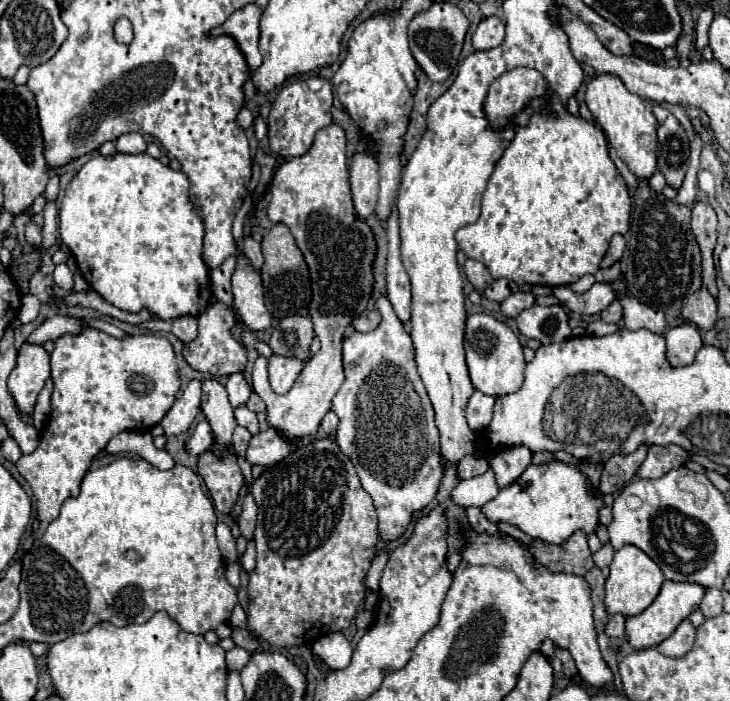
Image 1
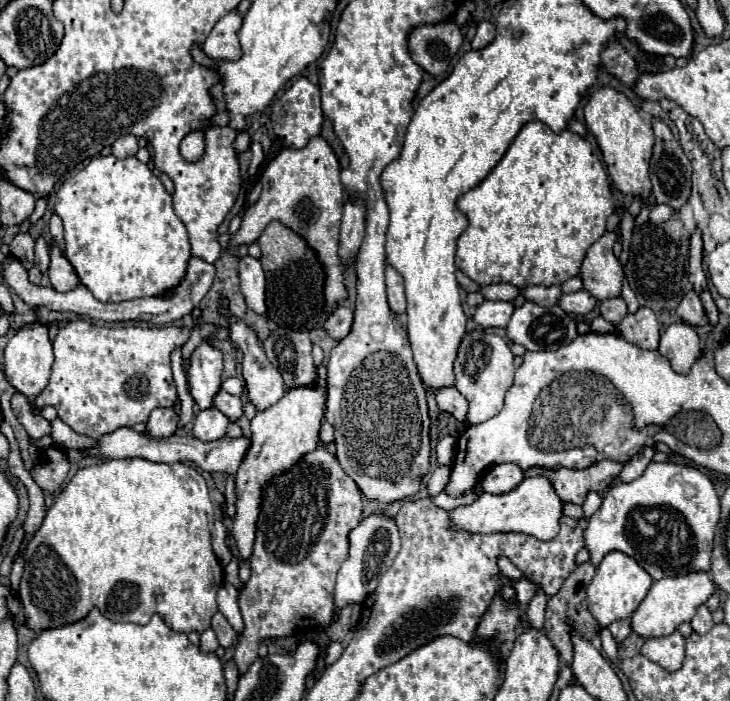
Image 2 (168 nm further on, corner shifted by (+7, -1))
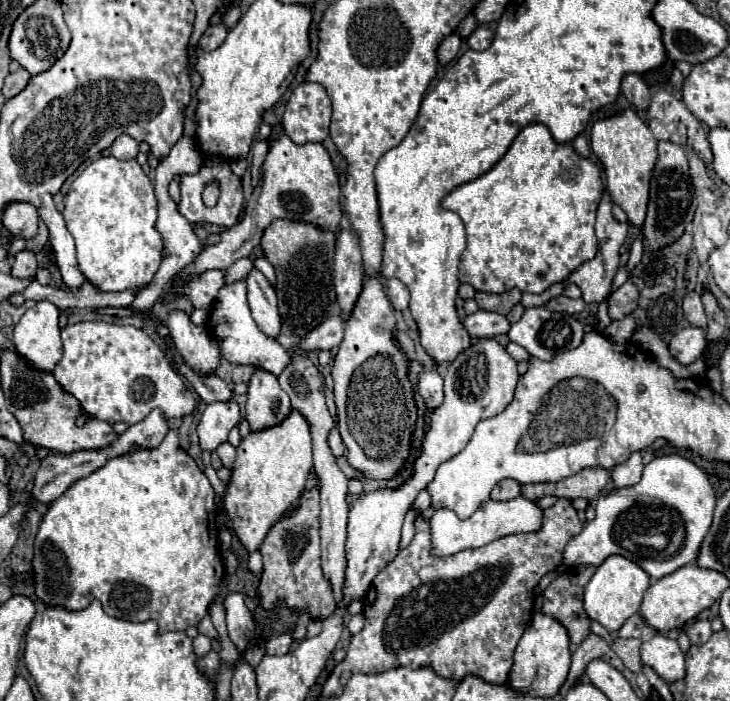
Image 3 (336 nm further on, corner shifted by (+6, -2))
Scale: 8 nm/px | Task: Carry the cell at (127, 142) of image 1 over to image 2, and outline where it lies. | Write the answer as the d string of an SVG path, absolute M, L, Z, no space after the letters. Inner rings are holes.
M124 134L112 144L112 154L116 158L128 158L128 156L134 156L136 152L138 152L138 140L132 134Z

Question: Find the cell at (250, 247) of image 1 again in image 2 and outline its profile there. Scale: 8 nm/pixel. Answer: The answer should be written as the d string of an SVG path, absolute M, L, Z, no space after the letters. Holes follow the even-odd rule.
M244 256L240 258L240 266L238 266L238 276L240 276L240 288L242 294L246 298L248 308L252 308L258 314L266 312L266 304L264 304L264 272L260 266L258 258L252 256Z

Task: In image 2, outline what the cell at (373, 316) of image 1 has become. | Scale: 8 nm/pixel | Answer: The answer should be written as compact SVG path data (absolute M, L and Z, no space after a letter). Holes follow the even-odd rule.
M338 306L338 308L330 314L330 318L326 320L324 330L326 330L332 338L342 340L342 338L346 338L346 336L350 334L352 322L354 322L352 310L348 310L348 308L344 308L344 306Z

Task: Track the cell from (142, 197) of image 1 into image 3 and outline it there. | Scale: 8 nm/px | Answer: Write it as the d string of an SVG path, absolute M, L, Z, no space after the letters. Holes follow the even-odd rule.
M109 155L93 161L71 183L69 193L65 195L63 217L77 245L79 269L89 283L93 283L101 291L125 291L131 287L141 289L143 285L153 281L153 275L161 265L161 237L157 237L155 229L157 201L149 177L143 173L141 165L135 159L119 161Z

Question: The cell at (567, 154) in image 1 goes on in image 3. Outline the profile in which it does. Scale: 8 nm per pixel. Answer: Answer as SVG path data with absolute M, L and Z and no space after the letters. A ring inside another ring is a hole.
M541 123L523 127L497 165L481 177L455 187L441 199L443 209L455 211L461 217L467 233L467 249L459 263L459 281L487 293L503 293L513 287L525 293L543 293L547 287L565 281L597 253L593 225L601 191L599 167L591 159L577 155L569 143L557 143Z

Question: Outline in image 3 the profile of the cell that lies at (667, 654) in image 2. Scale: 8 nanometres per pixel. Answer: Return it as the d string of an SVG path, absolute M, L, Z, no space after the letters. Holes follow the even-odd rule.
M661 635L651 637L641 645L641 659L665 683L673 683L685 677L685 655L675 639Z

